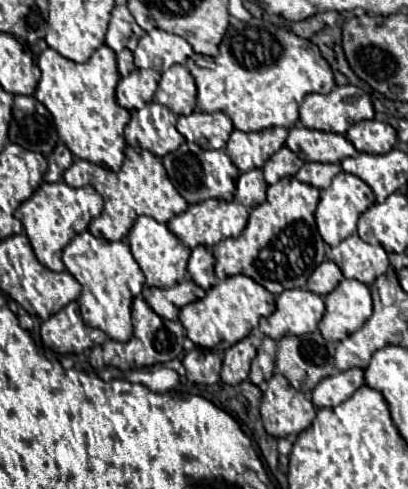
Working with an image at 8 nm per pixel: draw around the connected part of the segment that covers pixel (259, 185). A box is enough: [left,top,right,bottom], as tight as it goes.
[236,169,268,209]

